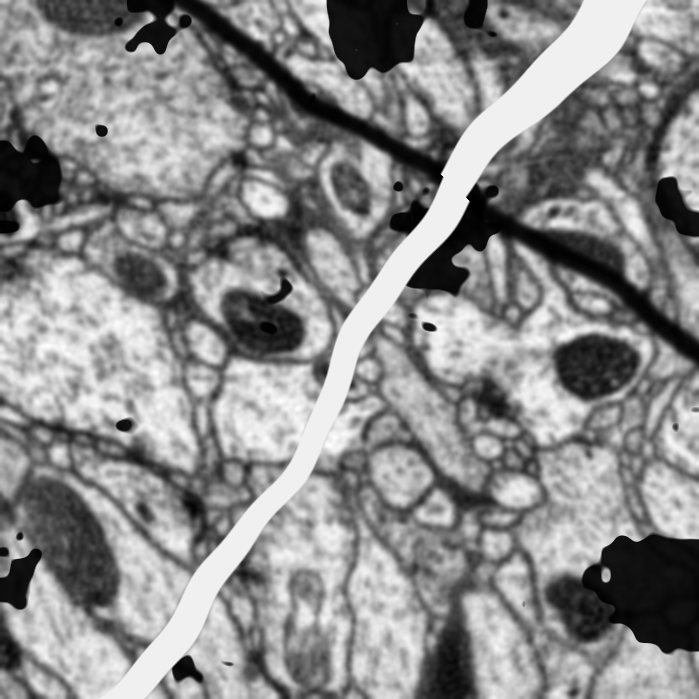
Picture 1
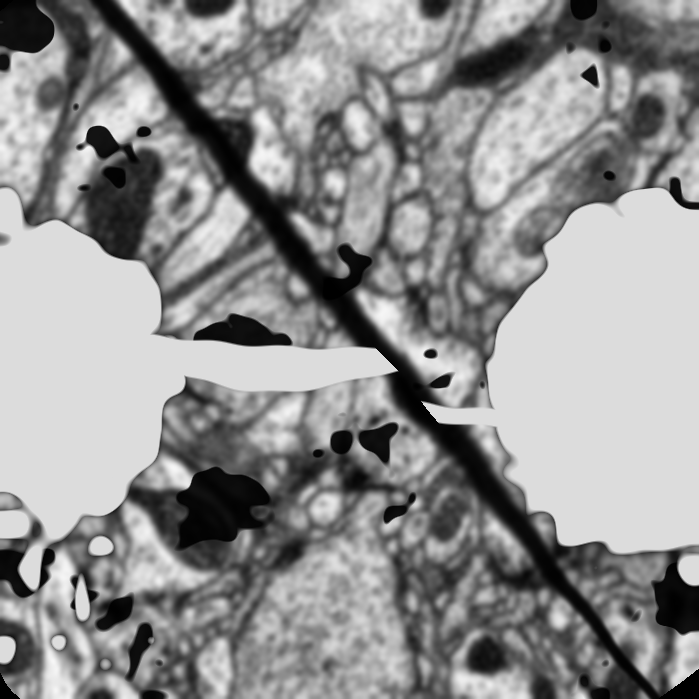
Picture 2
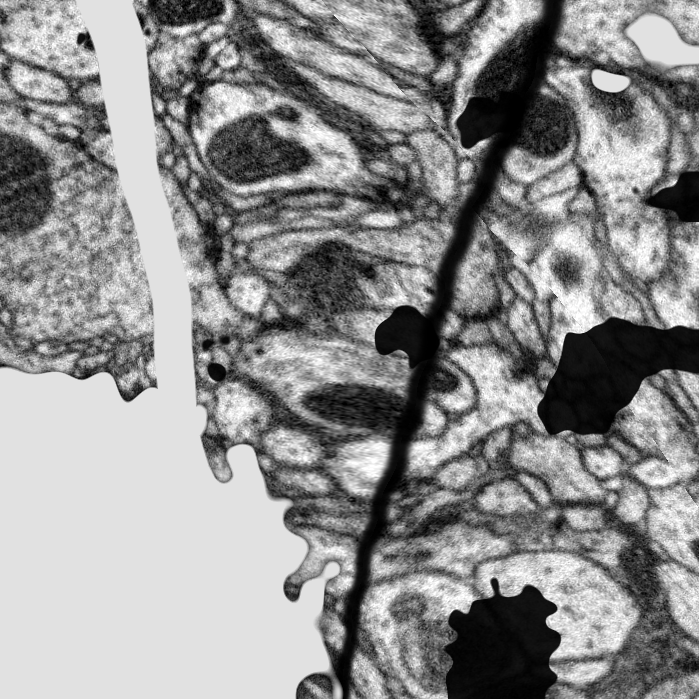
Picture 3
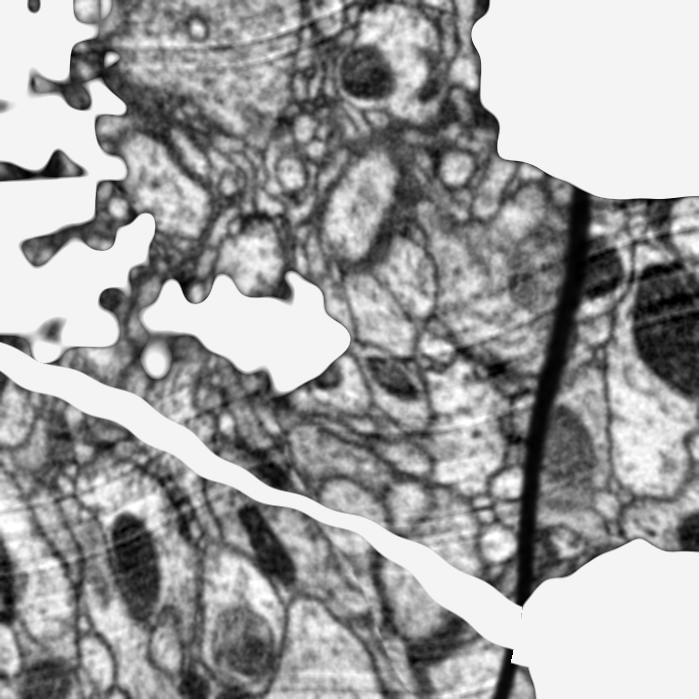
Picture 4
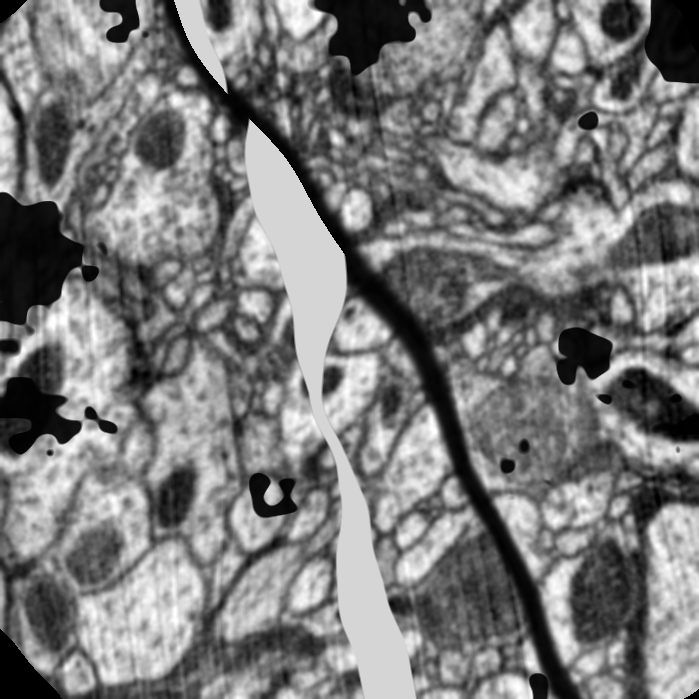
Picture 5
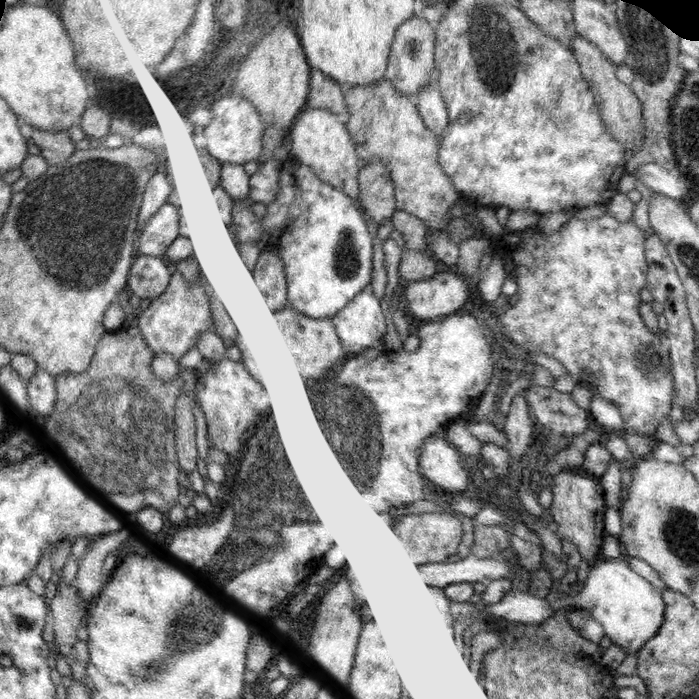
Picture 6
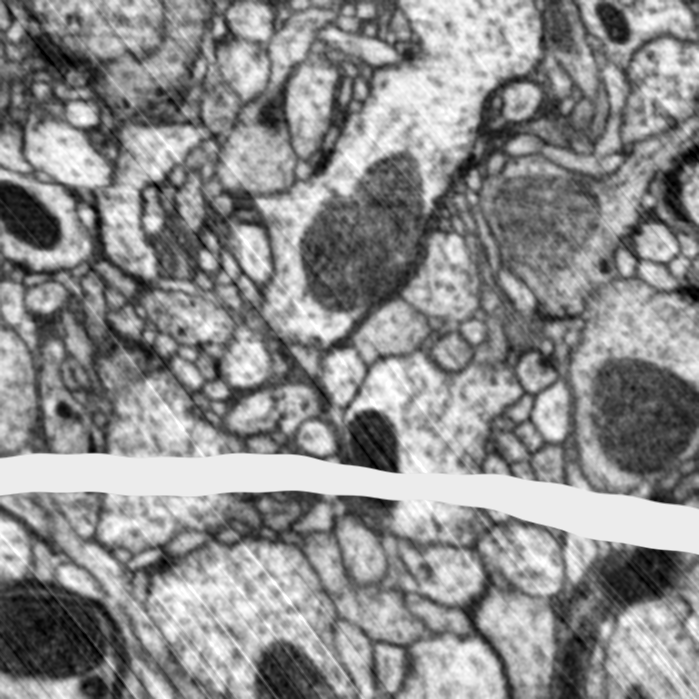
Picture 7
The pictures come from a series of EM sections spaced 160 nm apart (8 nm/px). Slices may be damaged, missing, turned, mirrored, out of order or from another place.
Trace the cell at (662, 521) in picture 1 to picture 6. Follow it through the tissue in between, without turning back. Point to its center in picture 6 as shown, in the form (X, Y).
(28, 62)

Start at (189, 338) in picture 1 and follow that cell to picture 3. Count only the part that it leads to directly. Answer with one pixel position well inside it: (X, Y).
(289, 446)

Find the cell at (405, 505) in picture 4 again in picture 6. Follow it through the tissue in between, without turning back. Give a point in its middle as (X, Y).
(263, 187)

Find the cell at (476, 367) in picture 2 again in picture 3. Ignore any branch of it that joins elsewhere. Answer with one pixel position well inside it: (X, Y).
(503, 389)

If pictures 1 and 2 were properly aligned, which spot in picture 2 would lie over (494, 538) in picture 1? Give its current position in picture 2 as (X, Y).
(403, 122)

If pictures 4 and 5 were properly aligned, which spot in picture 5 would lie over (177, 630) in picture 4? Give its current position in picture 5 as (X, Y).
(31, 478)

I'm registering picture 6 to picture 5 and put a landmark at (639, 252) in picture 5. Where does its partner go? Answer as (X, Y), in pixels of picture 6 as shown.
(201, 606)

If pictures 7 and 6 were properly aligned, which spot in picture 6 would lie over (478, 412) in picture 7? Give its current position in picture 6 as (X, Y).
(241, 240)

